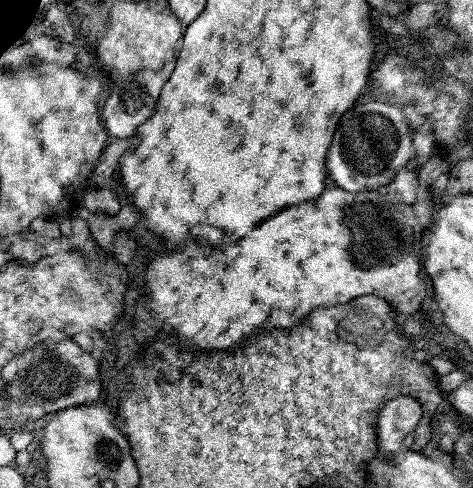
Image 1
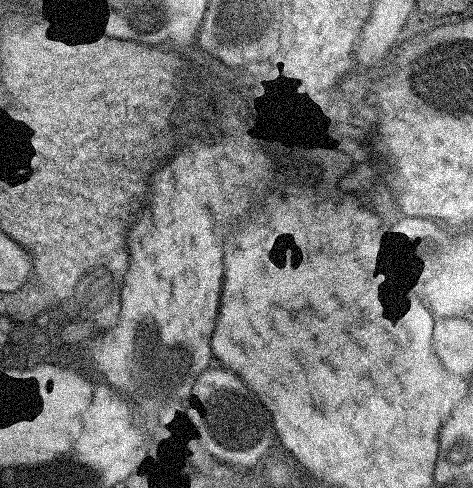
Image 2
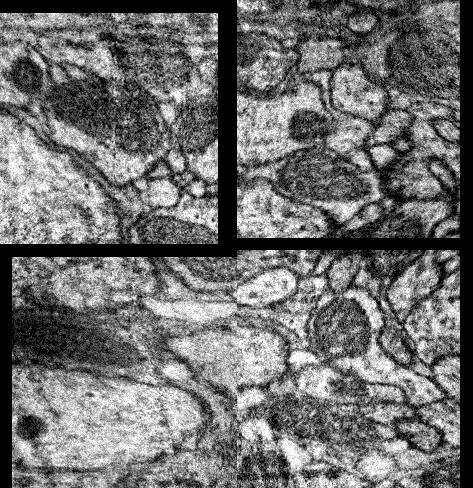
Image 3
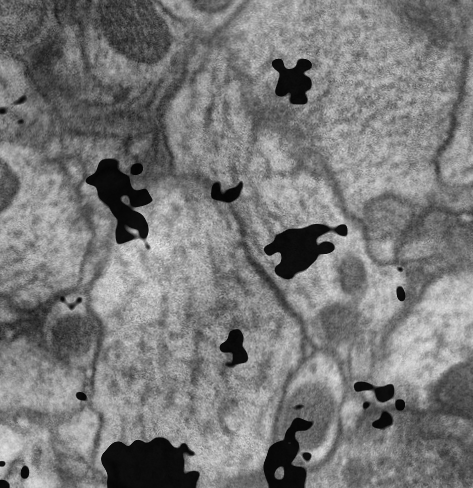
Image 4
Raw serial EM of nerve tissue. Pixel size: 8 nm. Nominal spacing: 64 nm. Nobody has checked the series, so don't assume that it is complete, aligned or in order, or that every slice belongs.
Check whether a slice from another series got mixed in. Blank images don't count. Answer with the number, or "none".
3

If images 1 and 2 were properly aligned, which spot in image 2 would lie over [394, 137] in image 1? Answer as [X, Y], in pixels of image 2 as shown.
[226, 443]

